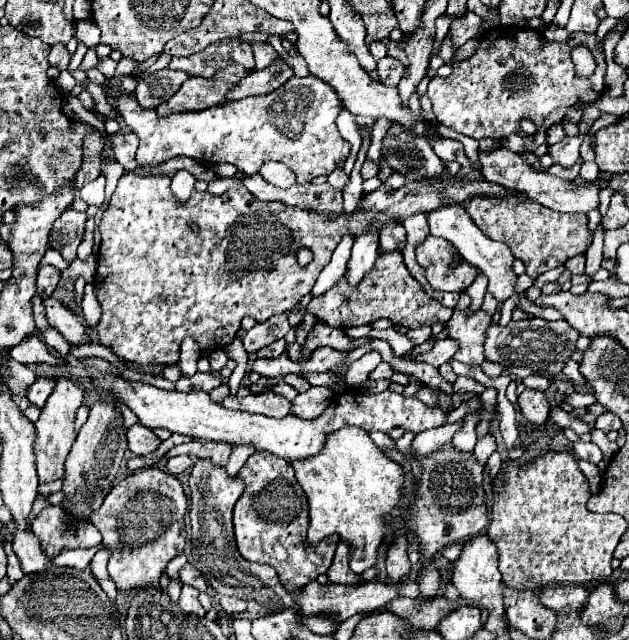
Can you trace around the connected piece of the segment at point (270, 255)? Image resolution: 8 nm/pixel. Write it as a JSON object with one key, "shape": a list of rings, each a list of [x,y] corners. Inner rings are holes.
{"shape":[[[124,173],[112,193],[110,207],[100,221],[102,245],[94,277],[96,297],[102,307],[102,317],[96,325],[98,339],[120,359],[136,365],[178,363],[180,343],[184,337],[194,337],[200,349],[224,349],[236,337],[242,317],[250,315],[262,323],[276,313],[290,311],[306,293],[310,293],[346,231],[358,235],[358,231],[374,227],[382,229],[386,219],[406,219],[416,213],[426,213],[430,207],[438,207],[438,199],[442,199],[442,195],[446,195],[446,199],[454,199],[454,203],[462,203],[462,199],[470,199],[474,195],[512,193],[514,191],[506,191],[506,187],[486,181],[462,185],[454,183],[454,179],[446,179],[442,187],[430,187],[430,183],[408,183],[396,191],[380,187],[378,191],[364,195],[364,211],[356,211],[350,219],[346,215],[340,215],[338,219],[322,219],[320,215],[310,215],[310,211],[286,207],[284,203],[258,201],[246,191],[246,187],[230,189],[222,197],[194,191],[192,199],[180,205],[172,197],[170,177]],[[190,223],[198,223],[198,231],[192,231]],[[298,247],[308,247],[312,251],[314,259],[308,267],[298,267],[294,259],[294,251],[298,251]]]}

